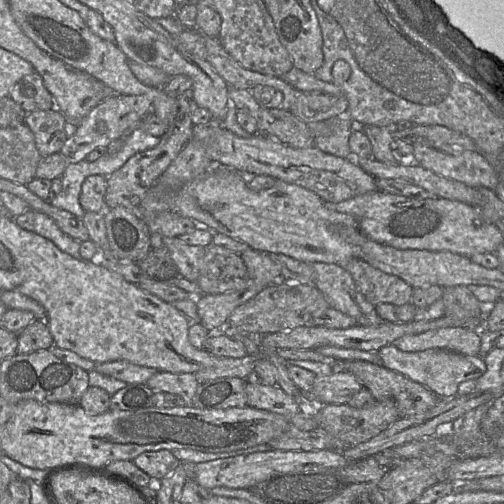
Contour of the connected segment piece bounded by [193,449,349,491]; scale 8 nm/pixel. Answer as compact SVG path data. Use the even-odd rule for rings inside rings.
M272 449L266 452L254 452L247 455L238 455L196 464L193 466L193 479L206 491L210 491L216 487L249 489L272 475L288 472L303 472L304 470L312 469L341 468L348 463L349 460L339 451L316 450L304 452Z

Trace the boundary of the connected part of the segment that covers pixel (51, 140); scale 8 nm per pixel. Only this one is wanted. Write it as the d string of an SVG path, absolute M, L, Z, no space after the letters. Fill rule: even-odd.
M56 107L27 113L24 123L33 132L41 157L60 152L67 139L64 130L66 120Z

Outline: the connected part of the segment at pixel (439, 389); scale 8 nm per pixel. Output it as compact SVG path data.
M391 344L382 347L377 353L385 368L398 372L408 379L428 388L442 399L456 396L457 387L461 382L477 380L486 371L486 365L478 355L463 355L441 348L404 352Z

